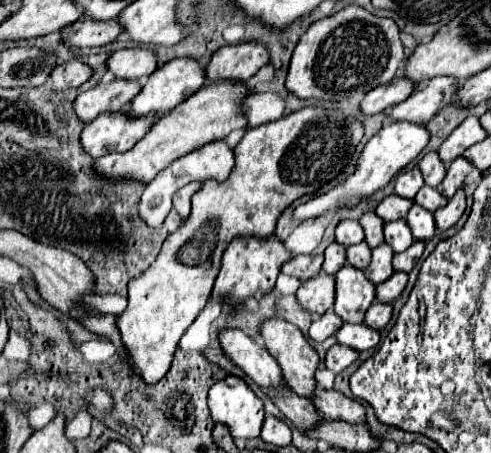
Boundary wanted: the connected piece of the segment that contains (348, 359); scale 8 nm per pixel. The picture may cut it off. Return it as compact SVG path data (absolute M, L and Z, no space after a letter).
M334 344L328 352L326 352L326 368L332 370L334 374L342 372L344 368L348 368L354 360L358 358L358 352L356 350L348 350L348 346L340 346L340 344Z

